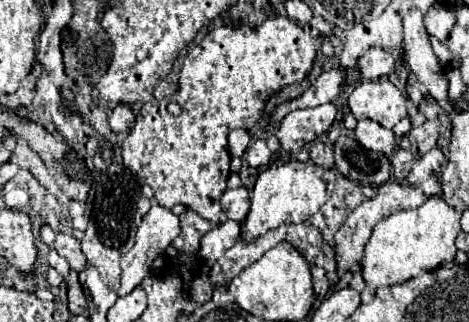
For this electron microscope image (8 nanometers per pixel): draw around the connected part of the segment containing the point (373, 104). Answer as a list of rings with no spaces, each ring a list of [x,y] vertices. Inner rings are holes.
[[[387,78],[361,80],[349,94],[347,104],[355,120],[369,118],[385,128],[393,128],[393,124],[407,114],[407,98]]]

